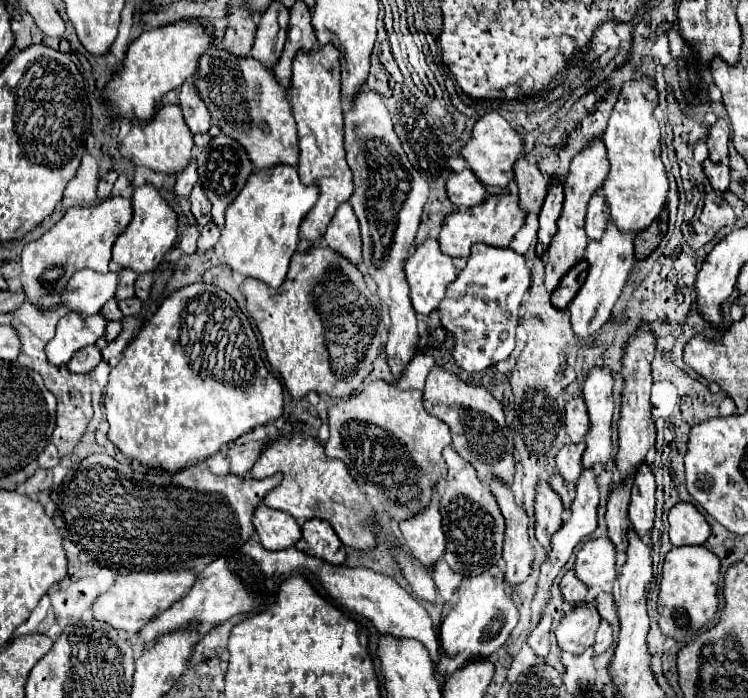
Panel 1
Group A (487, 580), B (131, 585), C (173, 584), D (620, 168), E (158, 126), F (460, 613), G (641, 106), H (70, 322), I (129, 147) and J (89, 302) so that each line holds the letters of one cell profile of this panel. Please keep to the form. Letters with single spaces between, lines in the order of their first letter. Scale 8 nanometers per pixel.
A F
B C
D G
E I
H
J

